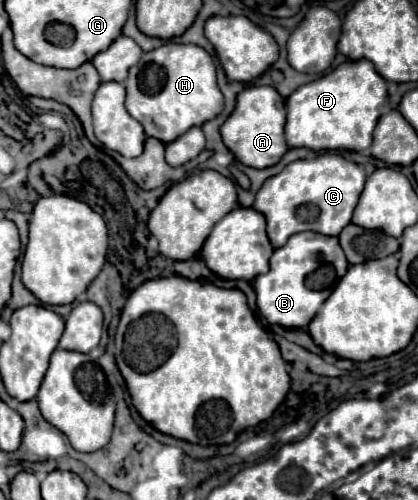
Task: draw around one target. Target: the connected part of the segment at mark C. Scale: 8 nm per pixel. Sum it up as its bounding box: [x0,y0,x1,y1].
[252,153,366,247]

